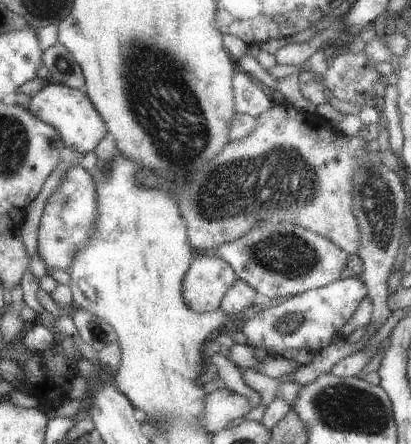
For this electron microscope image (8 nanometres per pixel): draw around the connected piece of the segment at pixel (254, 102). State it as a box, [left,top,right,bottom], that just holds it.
[232,67,273,116]

